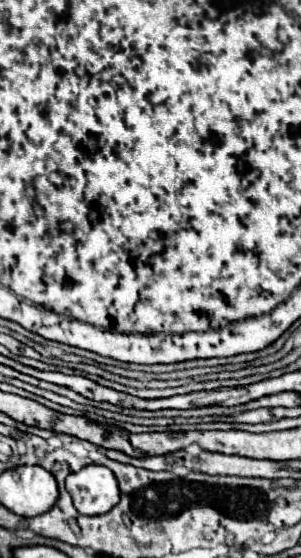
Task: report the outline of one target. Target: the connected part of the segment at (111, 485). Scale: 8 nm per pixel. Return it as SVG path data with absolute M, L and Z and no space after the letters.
M86 465L78 473L70 473L66 477L66 489L82 515L108 513L120 501L116 477L102 465Z

